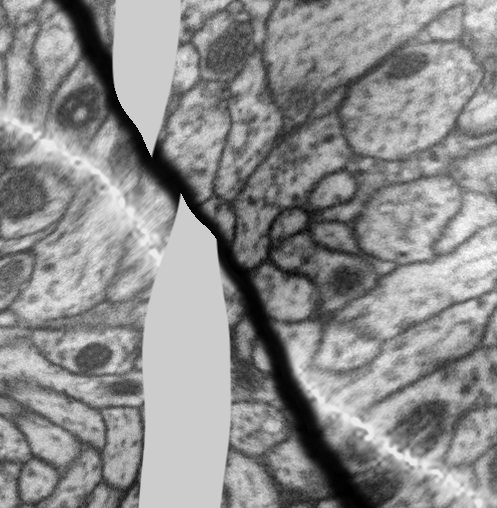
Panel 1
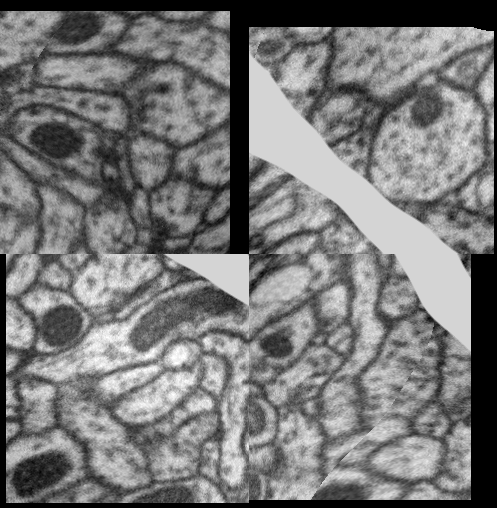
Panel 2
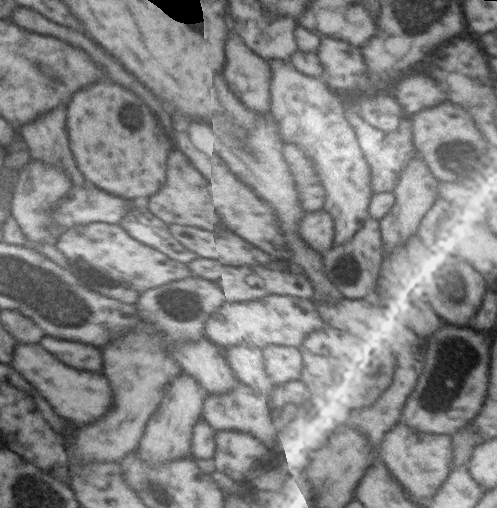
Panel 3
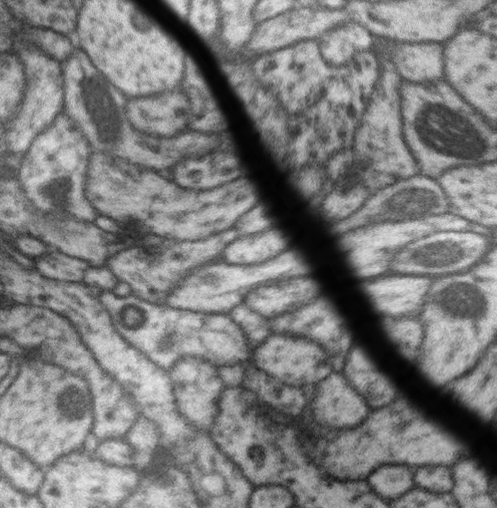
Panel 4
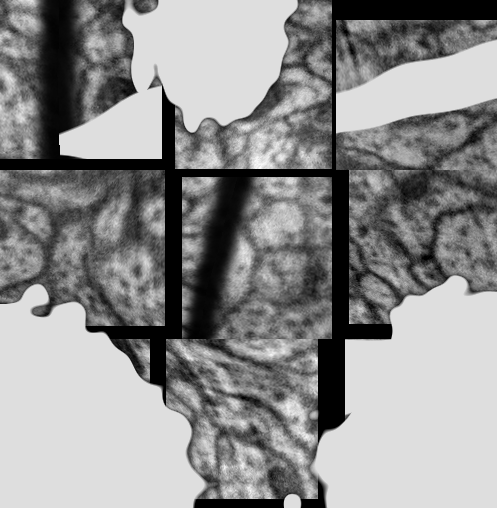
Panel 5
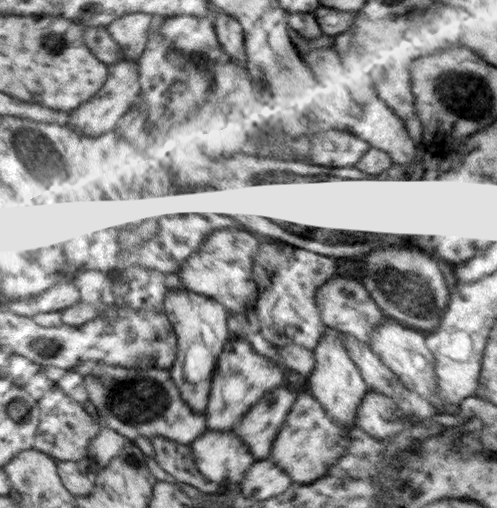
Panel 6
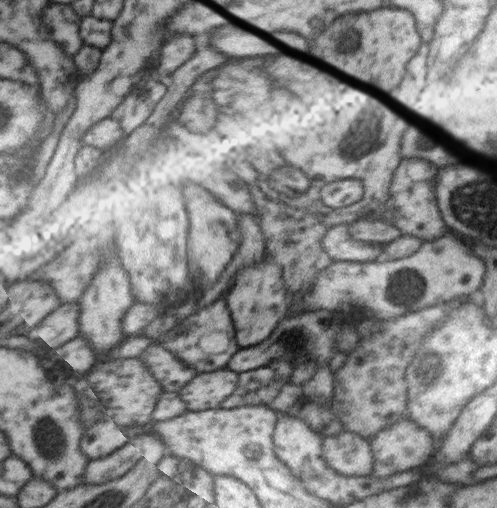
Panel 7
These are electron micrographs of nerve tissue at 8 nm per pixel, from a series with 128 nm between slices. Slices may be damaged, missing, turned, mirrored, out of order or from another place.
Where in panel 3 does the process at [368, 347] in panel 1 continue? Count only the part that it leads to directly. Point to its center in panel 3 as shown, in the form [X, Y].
[168, 435]

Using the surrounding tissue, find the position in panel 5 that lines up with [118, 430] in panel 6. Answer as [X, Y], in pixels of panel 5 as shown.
[258, 127]

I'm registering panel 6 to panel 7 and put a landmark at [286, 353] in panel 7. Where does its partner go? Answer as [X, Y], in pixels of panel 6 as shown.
[153, 416]

